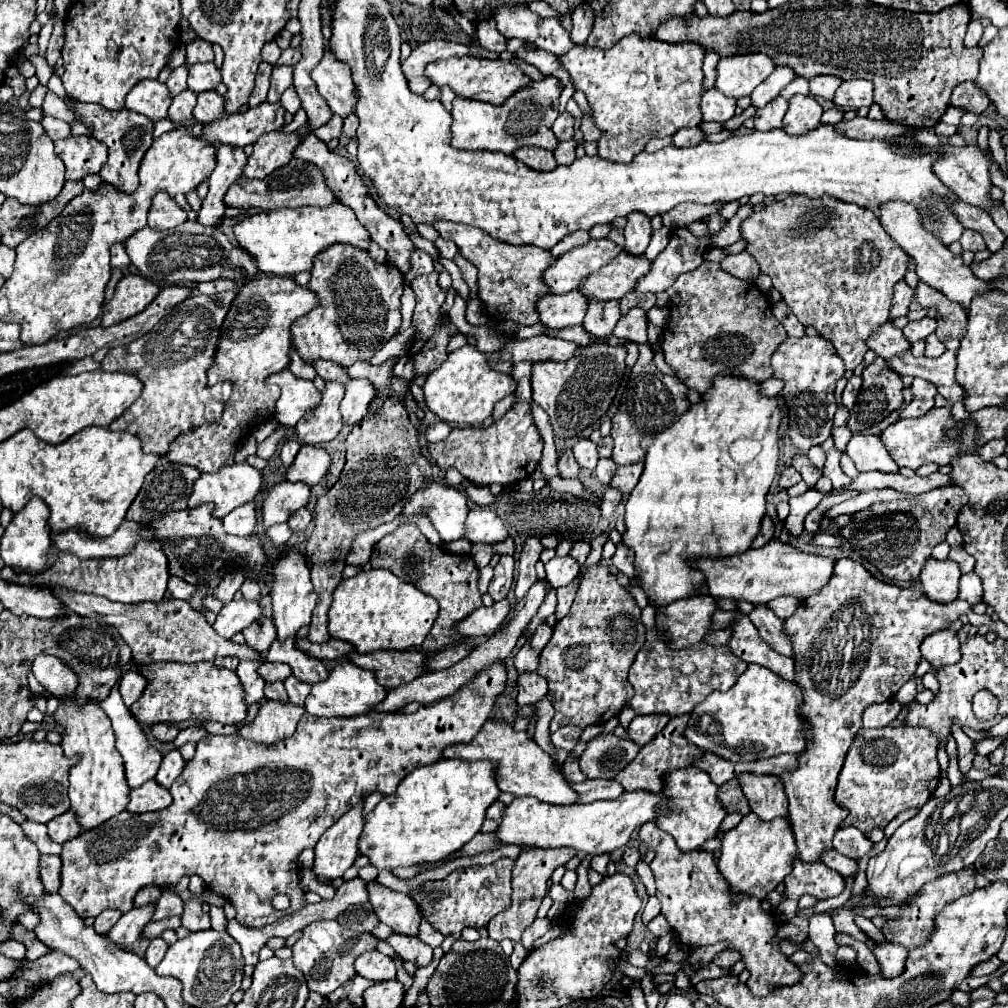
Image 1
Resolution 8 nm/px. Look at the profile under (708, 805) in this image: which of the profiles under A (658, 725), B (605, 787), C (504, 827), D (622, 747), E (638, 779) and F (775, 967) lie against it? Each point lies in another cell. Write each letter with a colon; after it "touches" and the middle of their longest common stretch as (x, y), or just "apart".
A: apart
B: apart
C: touches (658, 804)
D: apart
E: touches (668, 772)
F: touches (673, 839)

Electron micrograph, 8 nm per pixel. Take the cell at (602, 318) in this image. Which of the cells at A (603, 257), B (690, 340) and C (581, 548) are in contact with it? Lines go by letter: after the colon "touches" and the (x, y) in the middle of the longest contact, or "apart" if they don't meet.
A: apart
B: apart
C: apart

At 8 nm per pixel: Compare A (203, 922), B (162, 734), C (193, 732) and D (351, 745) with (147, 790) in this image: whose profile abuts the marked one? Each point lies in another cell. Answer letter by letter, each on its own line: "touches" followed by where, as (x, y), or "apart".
A: apart
B: apart
C: apart
D: touches (155, 810)

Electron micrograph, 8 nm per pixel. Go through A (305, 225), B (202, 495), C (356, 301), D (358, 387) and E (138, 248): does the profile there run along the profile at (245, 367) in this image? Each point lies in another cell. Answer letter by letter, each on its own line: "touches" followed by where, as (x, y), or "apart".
A: touches (275, 275)
B: touches (218, 469)
C: touches (304, 313)
D: apart
E: touches (250, 278)

